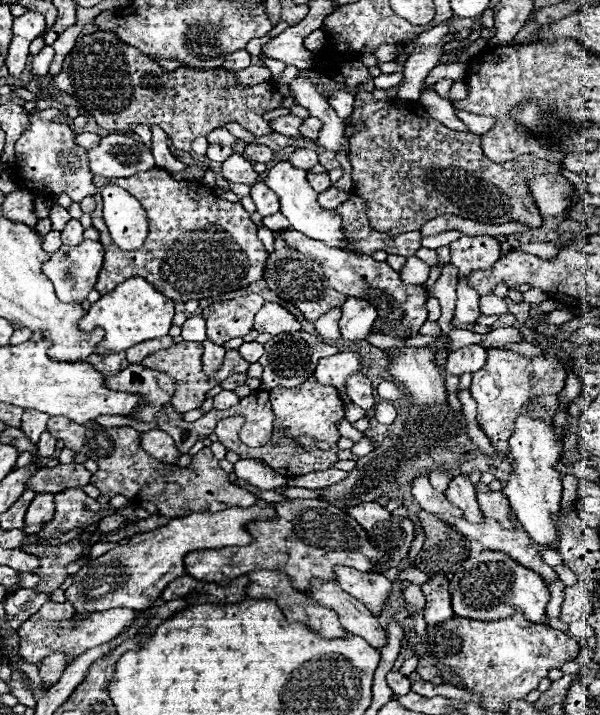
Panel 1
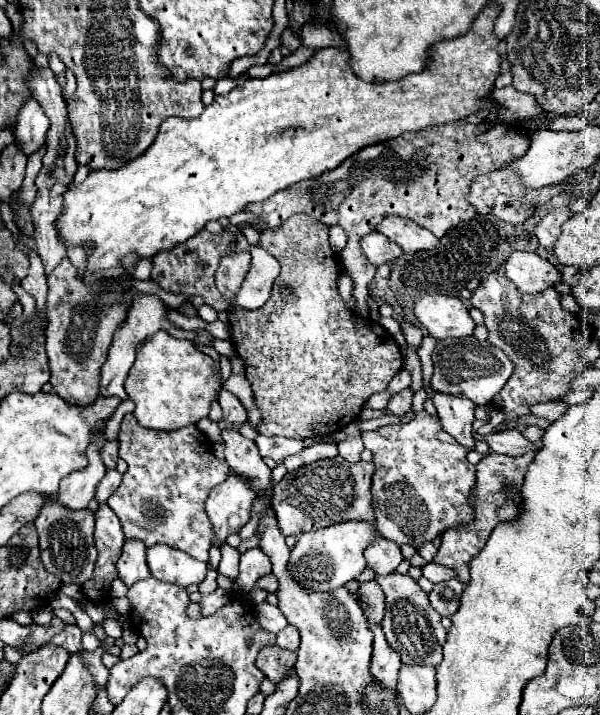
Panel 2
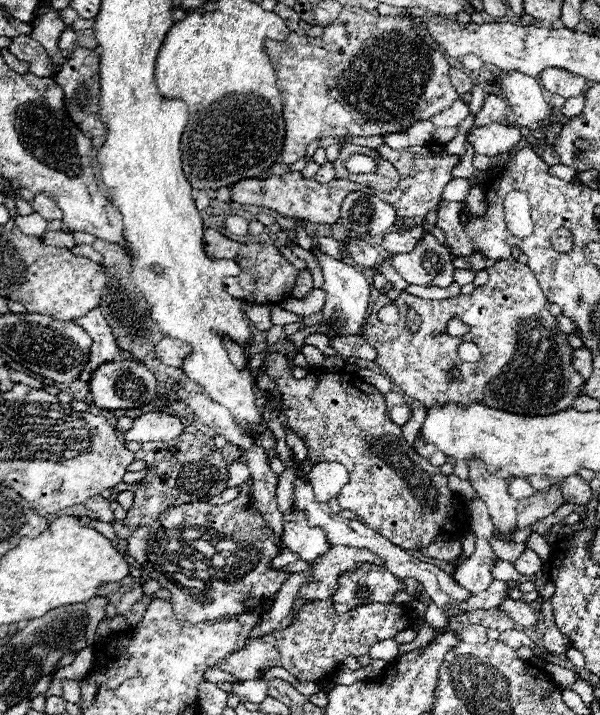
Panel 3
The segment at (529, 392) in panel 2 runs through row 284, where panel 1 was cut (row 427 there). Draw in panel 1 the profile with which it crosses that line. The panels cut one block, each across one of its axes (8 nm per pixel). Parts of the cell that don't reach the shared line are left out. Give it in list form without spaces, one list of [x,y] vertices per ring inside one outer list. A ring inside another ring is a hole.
[[[488,348],[486,366],[472,374],[470,394],[478,404],[478,416],[476,416],[478,426],[490,438],[492,446],[498,452],[510,456],[508,440],[514,432],[516,418],[522,412],[526,412],[526,416],[530,416],[530,418],[538,418],[538,420],[552,424],[552,420],[560,408],[558,394],[564,388],[564,380],[566,380],[564,368],[560,366],[558,358],[547,351],[544,351],[542,356],[530,359],[520,356],[520,354],[514,354],[514,352],[508,352],[508,350]]]

